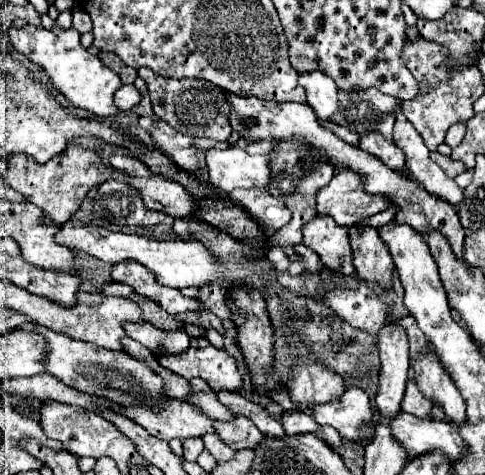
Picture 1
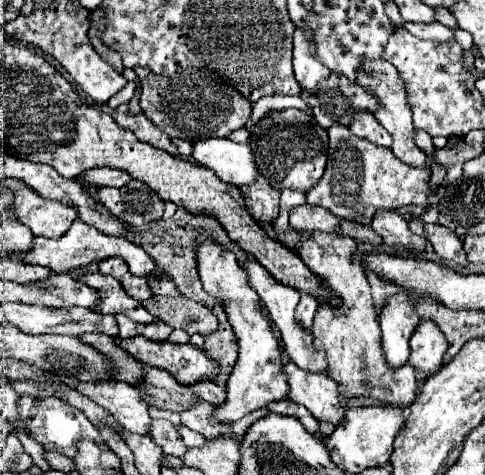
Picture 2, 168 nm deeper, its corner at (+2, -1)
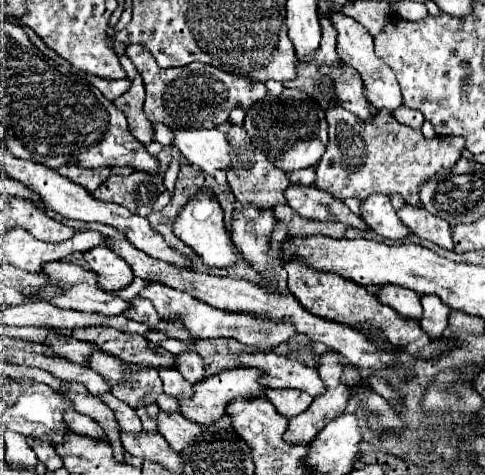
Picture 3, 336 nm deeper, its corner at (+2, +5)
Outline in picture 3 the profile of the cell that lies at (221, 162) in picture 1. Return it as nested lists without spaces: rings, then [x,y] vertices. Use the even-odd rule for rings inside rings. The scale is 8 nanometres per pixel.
[[[174,130],[174,146],[186,156],[192,166],[198,166],[206,174],[216,170],[230,170],[230,144],[224,132],[212,130]]]

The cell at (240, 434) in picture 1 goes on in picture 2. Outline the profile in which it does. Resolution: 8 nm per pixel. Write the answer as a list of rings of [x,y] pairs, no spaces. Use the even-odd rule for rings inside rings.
[[[200,400],[200,404],[196,404],[194,408],[188,408],[188,412],[180,412],[180,420],[184,426],[188,426],[194,432],[200,432],[206,438],[218,438],[218,436],[232,438],[232,430],[228,424],[212,424],[210,422],[212,410],[214,410],[212,404],[206,404]]]

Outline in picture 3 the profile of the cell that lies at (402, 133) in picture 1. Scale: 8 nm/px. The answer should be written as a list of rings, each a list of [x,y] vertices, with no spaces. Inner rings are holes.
[[[334,12],[330,16],[334,28],[338,30],[338,56],[340,60],[346,64],[346,66],[352,66],[360,78],[362,78],[362,84],[364,84],[364,90],[366,90],[366,98],[370,98],[370,104],[376,108],[376,110],[386,110],[386,112],[394,112],[396,108],[402,106],[402,96],[400,96],[400,86],[396,82],[396,76],[394,72],[374,54],[374,44],[372,44],[372,36],[366,32],[366,28],[356,22],[354,18],[350,16],[344,16],[342,12]]]

